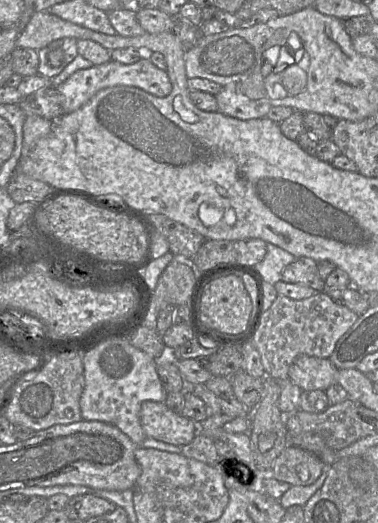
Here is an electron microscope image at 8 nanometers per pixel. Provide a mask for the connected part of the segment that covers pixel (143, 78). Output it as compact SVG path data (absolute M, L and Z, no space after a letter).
M147 57L128 65L110 60L102 65L77 70L57 87L64 97L63 113L79 109L100 90L114 86L137 87L157 97L166 97L172 91L167 72L156 67Z

